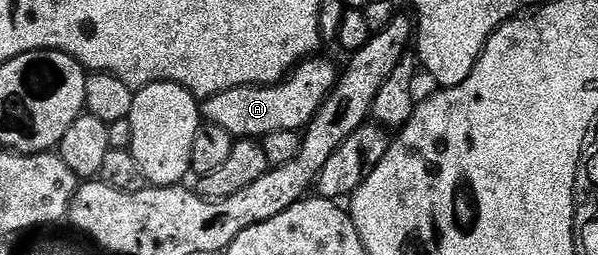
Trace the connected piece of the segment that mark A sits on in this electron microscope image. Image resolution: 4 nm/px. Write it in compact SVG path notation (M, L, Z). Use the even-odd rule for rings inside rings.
M312 55L300 61L281 81L273 85L242 85L206 98L201 105L203 121L225 127L236 139L262 139L273 131L303 131L317 115L321 103L333 91L340 70L324 55Z

